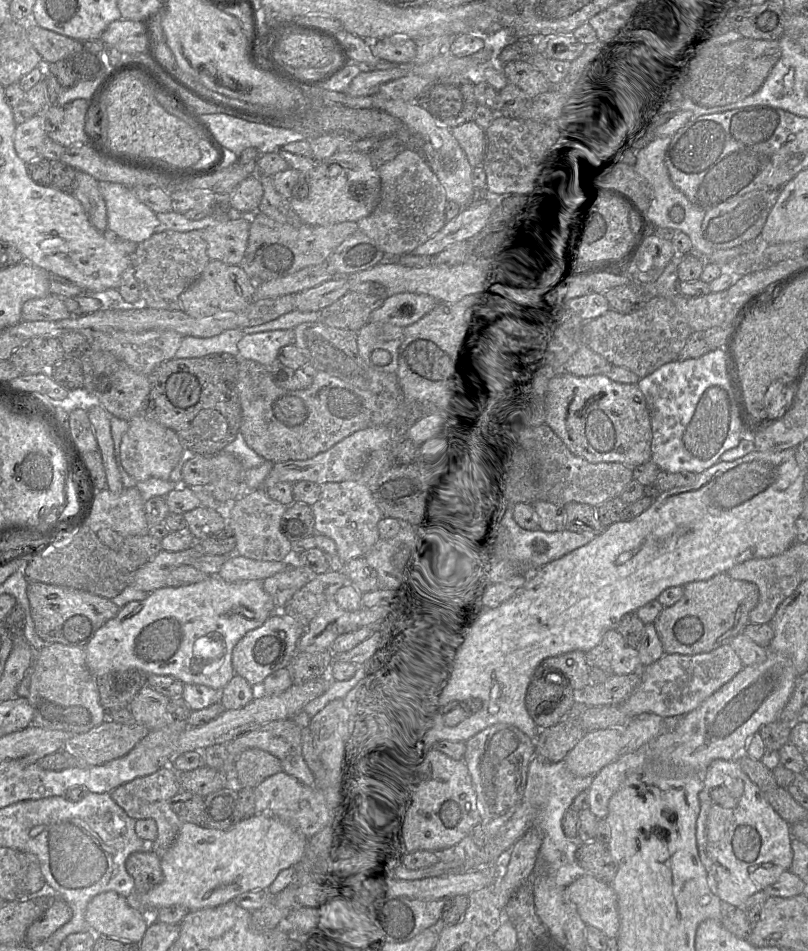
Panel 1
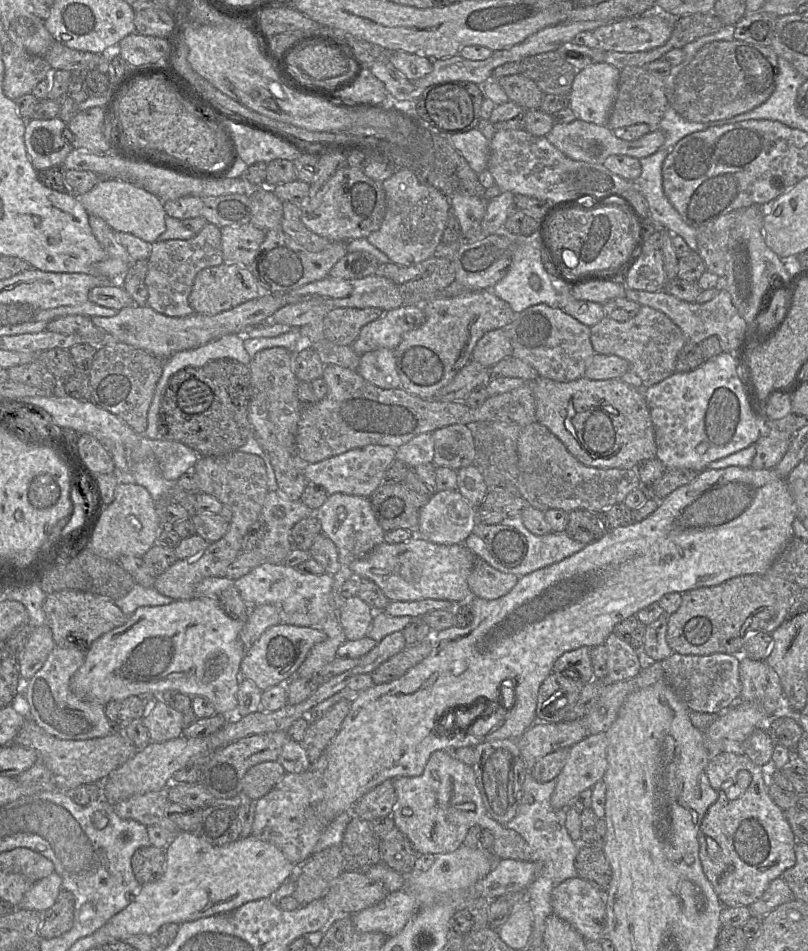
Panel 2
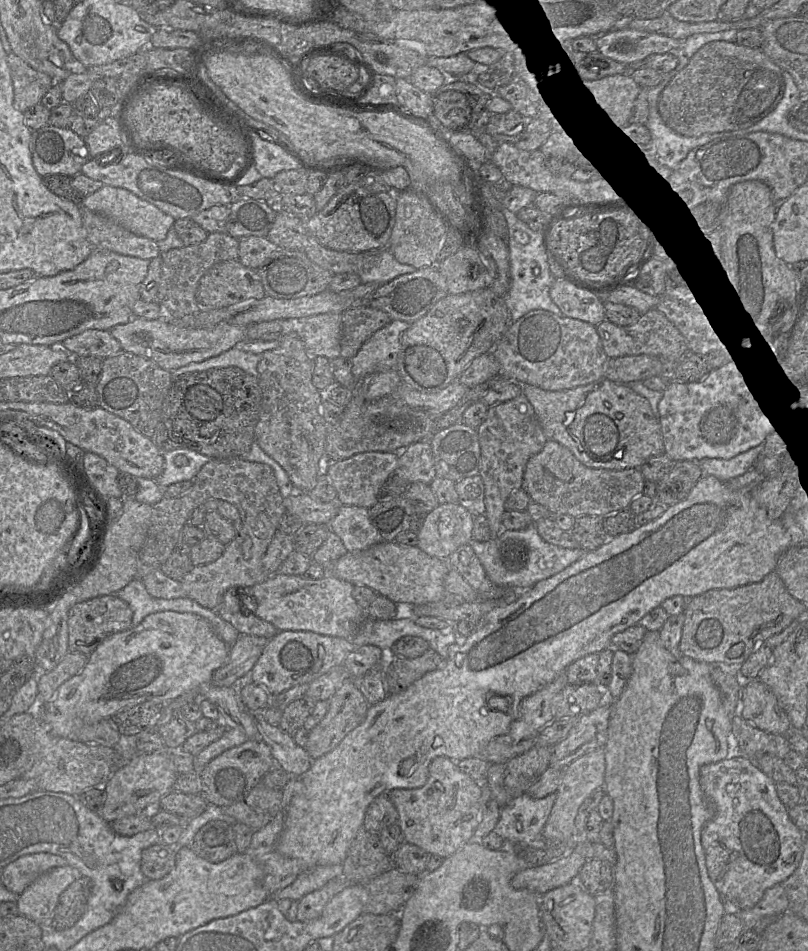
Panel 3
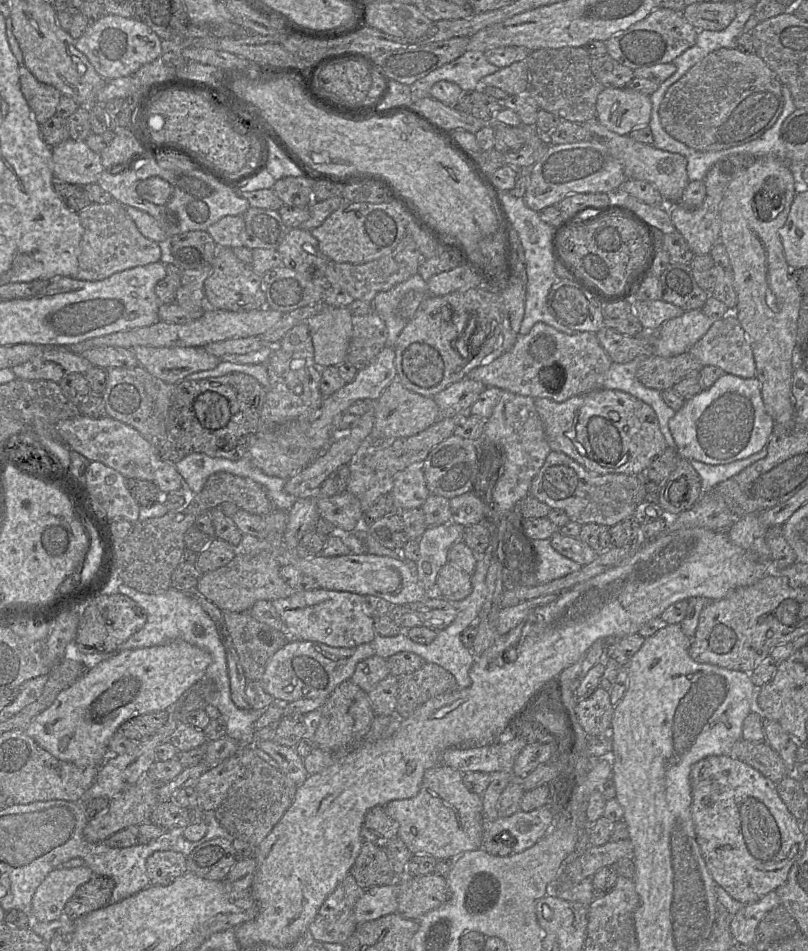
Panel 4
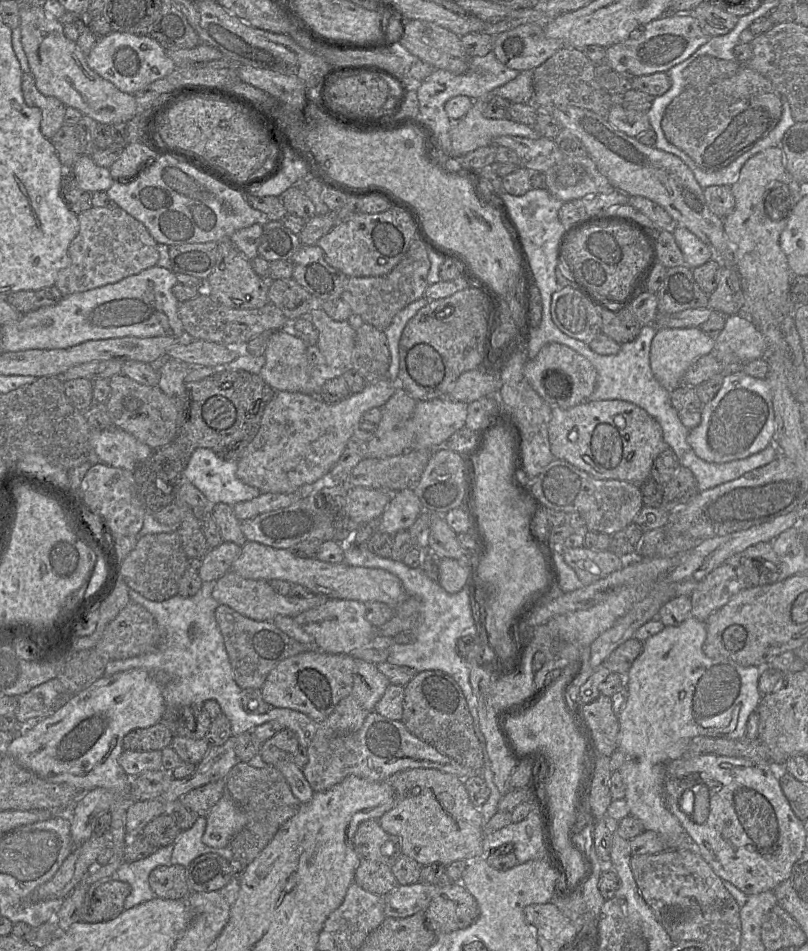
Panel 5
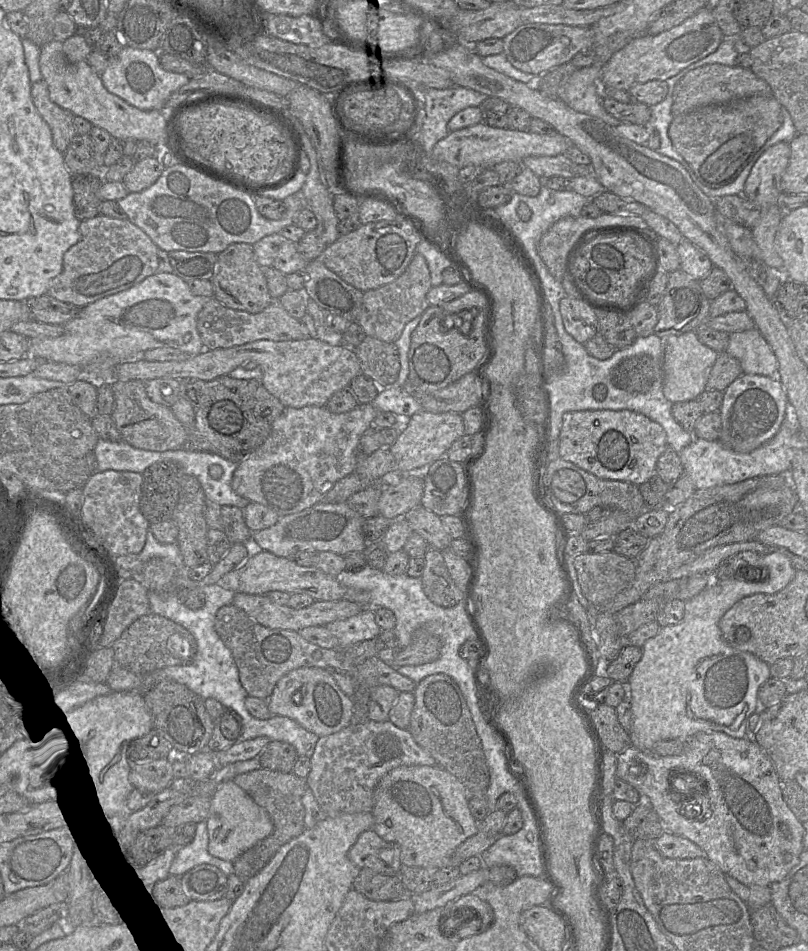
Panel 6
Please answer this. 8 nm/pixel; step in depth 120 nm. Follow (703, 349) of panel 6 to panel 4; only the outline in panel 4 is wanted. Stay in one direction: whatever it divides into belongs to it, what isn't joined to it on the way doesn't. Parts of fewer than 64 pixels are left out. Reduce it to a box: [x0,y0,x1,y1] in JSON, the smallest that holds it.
[653,309,713,357]

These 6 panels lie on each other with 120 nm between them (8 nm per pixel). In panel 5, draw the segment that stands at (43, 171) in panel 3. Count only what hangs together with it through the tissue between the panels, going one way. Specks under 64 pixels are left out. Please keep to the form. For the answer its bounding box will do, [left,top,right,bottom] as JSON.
[66,154,114,193]

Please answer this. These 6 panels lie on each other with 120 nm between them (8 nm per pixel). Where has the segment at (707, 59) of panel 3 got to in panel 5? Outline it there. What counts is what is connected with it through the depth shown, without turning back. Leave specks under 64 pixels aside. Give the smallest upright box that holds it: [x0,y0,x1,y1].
[661,64,781,172]

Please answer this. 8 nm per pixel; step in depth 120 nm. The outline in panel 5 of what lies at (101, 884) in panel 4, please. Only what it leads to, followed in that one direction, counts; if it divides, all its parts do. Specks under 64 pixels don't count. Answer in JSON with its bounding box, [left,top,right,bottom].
[82,879,131,923]

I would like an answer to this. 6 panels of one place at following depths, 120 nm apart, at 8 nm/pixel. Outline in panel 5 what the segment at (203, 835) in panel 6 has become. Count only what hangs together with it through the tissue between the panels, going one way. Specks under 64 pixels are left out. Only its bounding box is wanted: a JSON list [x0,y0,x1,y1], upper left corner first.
[171,816,233,867]

